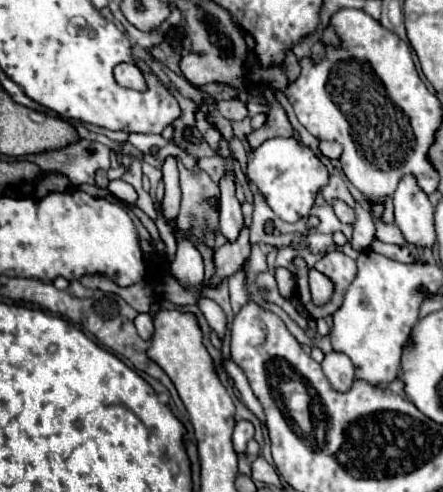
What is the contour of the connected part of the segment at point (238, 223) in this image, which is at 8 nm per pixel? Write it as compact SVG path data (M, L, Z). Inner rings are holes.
M232 174L220 180L220 232L228 242L234 242L244 228L244 218L238 200L234 198Z

